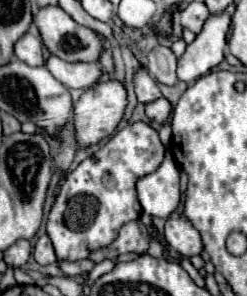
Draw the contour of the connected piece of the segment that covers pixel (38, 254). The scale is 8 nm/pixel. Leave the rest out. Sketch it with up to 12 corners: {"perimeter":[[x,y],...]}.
{"perimeter":[[45,233],[37,239],[33,257],[39,265],[57,261]]}

